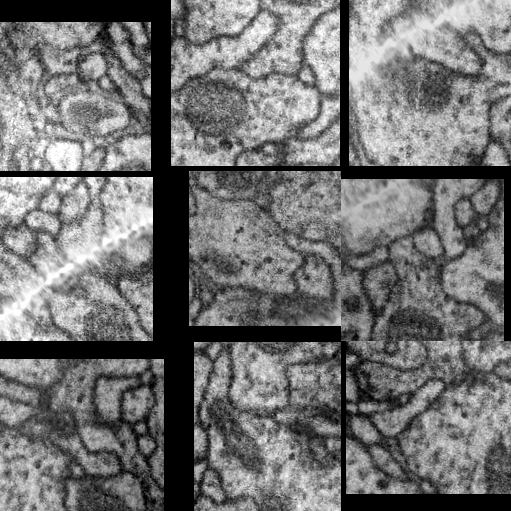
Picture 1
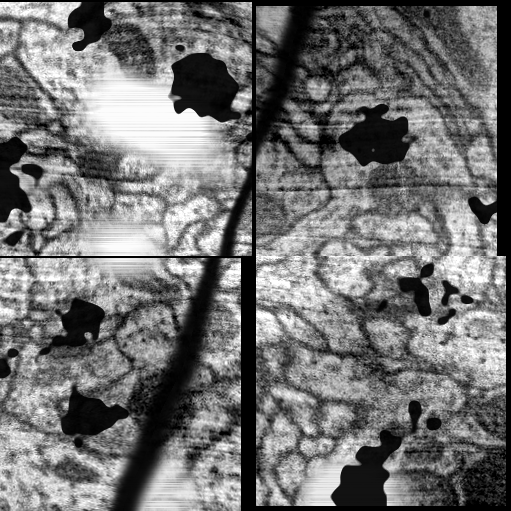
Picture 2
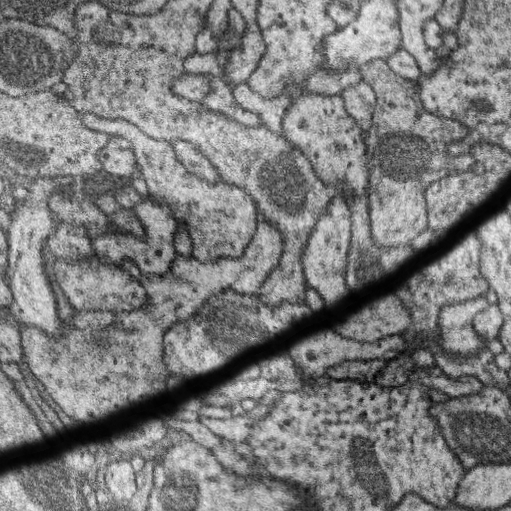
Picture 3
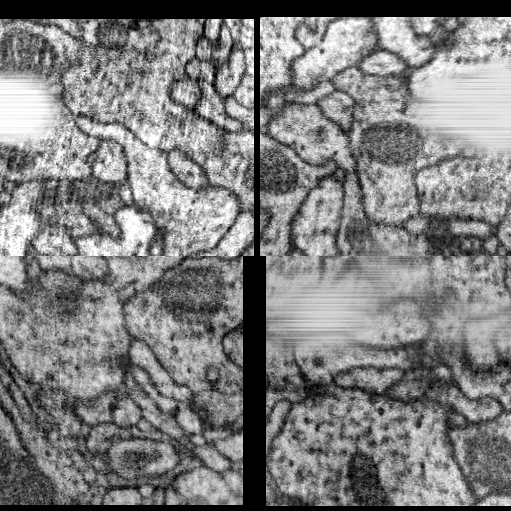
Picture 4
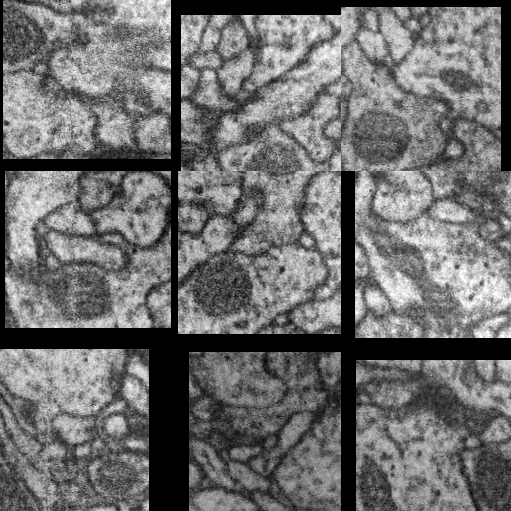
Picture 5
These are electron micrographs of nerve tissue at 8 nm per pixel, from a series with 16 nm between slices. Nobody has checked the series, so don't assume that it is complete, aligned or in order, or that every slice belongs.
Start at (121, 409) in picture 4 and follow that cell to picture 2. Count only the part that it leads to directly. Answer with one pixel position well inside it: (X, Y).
(316, 88)

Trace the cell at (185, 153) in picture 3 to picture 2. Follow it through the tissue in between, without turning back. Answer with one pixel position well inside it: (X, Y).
(294, 325)

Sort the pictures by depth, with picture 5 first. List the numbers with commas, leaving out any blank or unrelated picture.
5, 2, 1, 4, 3

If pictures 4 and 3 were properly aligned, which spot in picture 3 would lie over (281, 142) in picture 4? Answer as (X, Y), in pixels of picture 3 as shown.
(293, 143)

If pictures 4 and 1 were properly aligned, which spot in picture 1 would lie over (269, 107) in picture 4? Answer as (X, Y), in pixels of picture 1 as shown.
(128, 258)

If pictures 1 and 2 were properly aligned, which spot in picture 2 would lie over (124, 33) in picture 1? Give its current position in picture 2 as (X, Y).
(303, 132)

